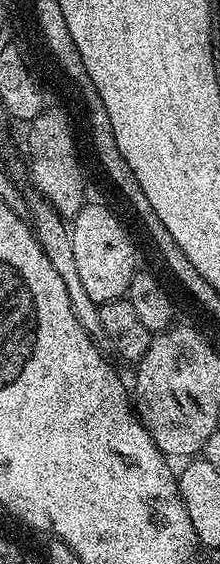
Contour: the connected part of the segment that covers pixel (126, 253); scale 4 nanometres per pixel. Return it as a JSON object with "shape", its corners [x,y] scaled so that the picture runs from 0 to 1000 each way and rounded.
{"shape":[[[409,367],[373,376],[341,395],[314,397],[318,418],[327,420],[327,450],[345,456],[345,479],[364,484],[364,498],[382,504],[382,512],[400,527],[450,541],[559,528],[591,514],[591,500],[618,479],[609,468],[609,431],[591,426],[595,411],[564,399],[541,399],[500,387],[455,367]]]}

